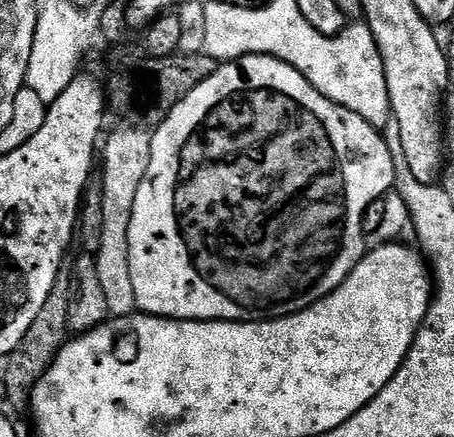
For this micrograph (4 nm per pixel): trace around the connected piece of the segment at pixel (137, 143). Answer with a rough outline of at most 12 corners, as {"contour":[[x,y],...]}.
{"contour":[[117,128],[99,156],[99,286],[110,317],[138,311],[129,231],[151,136]]}

